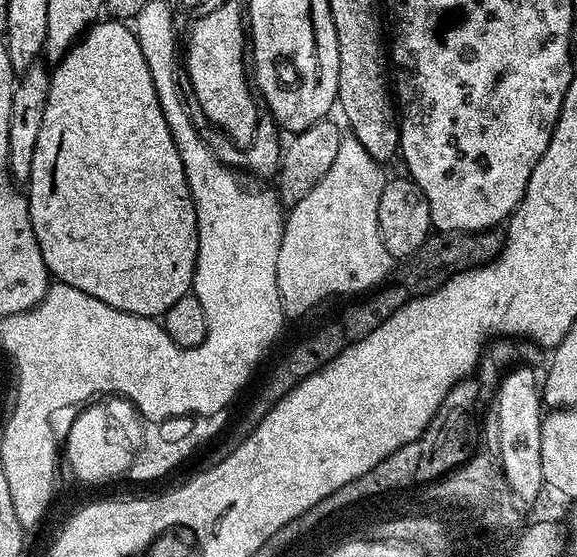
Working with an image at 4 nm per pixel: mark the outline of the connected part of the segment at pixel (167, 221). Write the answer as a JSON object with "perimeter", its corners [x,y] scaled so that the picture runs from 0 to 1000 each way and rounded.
{"perimeter":[[[184,36],[159,43],[158,50],[123,83],[109,108],[94,118],[78,185],[78,214],[71,214],[71,237],[64,242],[64,273],[57,278],[57,307],[43,339],[43,352],[50,364],[57,415],[71,443],[71,465],[78,465],[83,492],[101,510],[133,515],[133,522],[147,522],[147,530],[161,530],[161,537],[175,537],[175,544],[189,544],[189,551],[203,558],[276,573],[293,558],[293,551],[300,551],[300,544],[307,544],[307,537],[333,524],[338,476],[347,474],[338,361],[324,334],[321,300],[314,300],[314,278],[307,278],[307,257],[300,257],[300,242],[293,242],[293,221],[286,221],[286,206],[279,199],[279,185],[265,156],[265,135],[258,135],[258,113],[251,113],[251,99],[244,99],[234,54],[211,36]]]}

